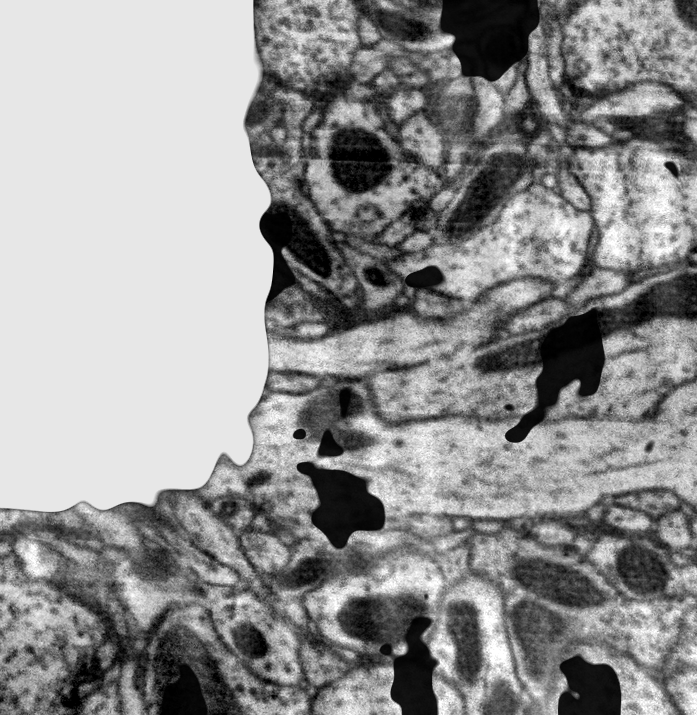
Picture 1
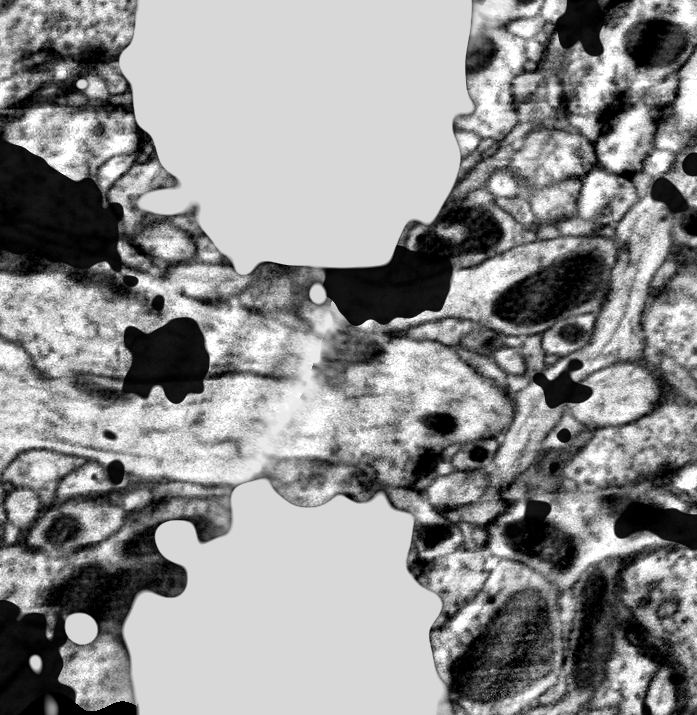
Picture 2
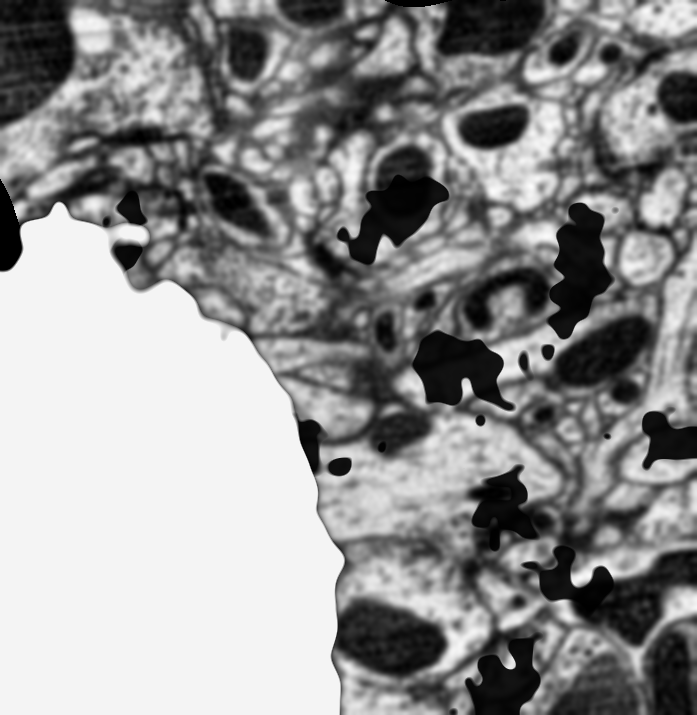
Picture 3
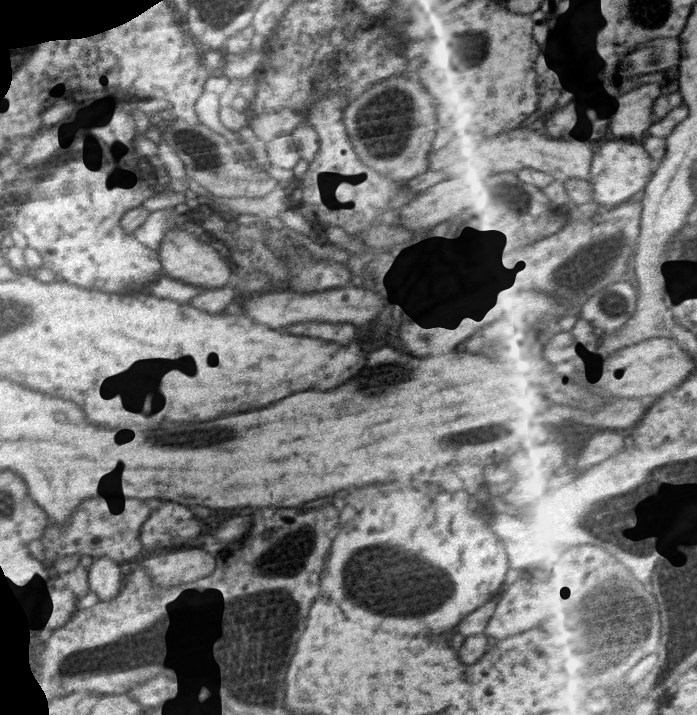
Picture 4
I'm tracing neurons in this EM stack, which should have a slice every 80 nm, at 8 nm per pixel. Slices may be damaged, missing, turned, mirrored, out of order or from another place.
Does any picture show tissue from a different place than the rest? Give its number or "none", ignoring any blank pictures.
none

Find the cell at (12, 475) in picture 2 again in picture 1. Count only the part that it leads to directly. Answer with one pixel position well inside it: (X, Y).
(656, 504)

